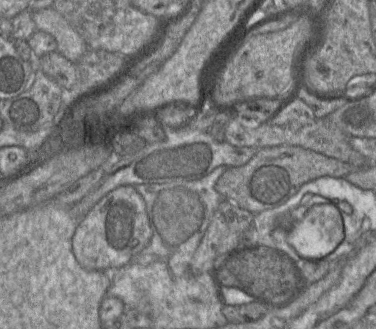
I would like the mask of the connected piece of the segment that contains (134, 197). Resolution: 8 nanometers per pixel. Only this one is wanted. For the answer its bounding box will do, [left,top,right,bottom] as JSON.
[72,185,151,273]

